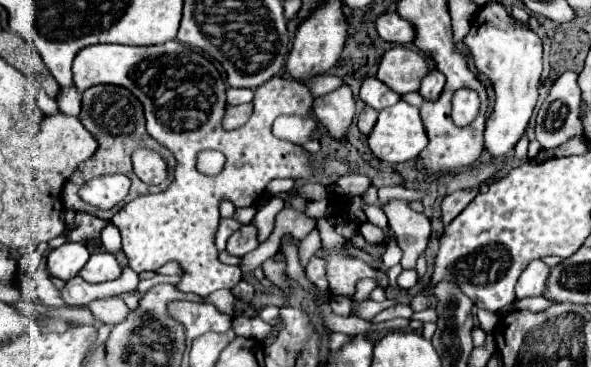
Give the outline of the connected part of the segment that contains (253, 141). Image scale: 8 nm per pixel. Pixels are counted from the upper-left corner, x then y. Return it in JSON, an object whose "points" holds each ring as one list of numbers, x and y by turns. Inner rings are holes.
{"points":[[169,40,165,44,157,46,119,46,119,44,97,44,83,48,77,58,73,60,73,84,79,92,85,92,87,88,95,84,117,84,131,90,139,102,145,108,147,118,147,132,151,138,155,138,161,146,167,146,169,152,175,156,175,178,169,184,165,192,159,194,145,194,131,202,127,202,113,218,111,222,119,228,121,240,123,240,123,252,129,258,129,266,135,272,153,270,157,272,165,262,177,260,183,268,183,278,177,284,183,292,195,292,199,296,207,296,219,288,233,288,241,280,241,268,239,266,227,266,219,262,217,258,217,246,215,246,215,234,219,226,219,204,223,200,233,202,237,208,241,206,253,206,259,202,259,198,265,192,265,186,273,178,311,178,315,174,315,168,311,164,309,152,301,148,299,144,291,144,287,140,281,140,273,136,271,126,277,116,307,116,313,106,313,96,309,90,291,80,277,76,269,80,265,86,261,86,254,92,253,112,249,122,243,126,243,132,227,132,221,126,221,118,225,112,225,90,227,84,221,78,219,70,211,60,207,60,201,52,177,42],[199,150,219,150,225,154,227,162,221,174,217,176,205,176,197,172,195,160]]}

